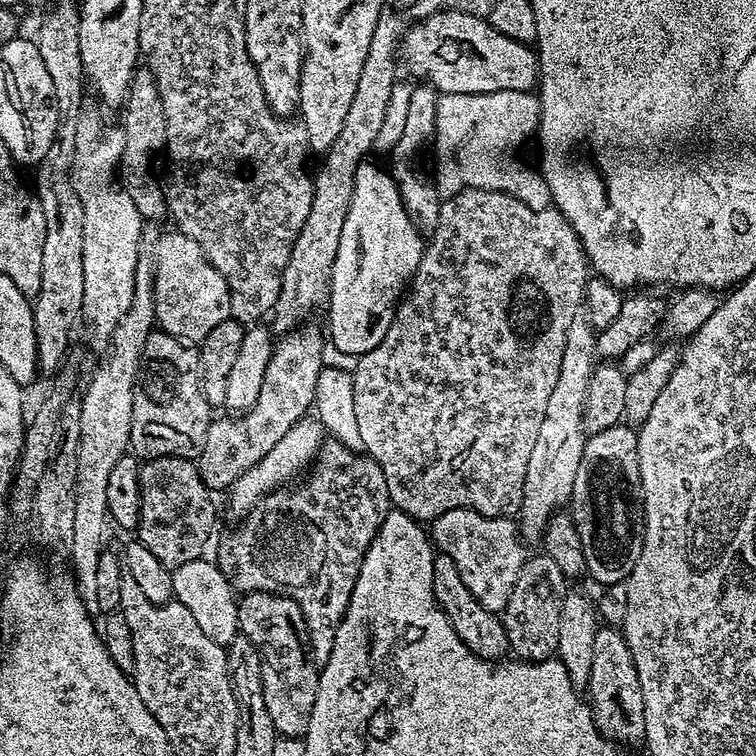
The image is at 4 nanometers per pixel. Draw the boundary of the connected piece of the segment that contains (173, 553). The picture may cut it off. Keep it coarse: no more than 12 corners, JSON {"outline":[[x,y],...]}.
{"outline":[[180,456],[140,465],[138,539],[175,570],[201,559],[216,508]]}

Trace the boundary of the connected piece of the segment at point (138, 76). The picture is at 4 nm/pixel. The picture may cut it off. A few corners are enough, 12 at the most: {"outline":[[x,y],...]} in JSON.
{"outline":[[137,67],[122,105],[118,179],[145,221],[168,203],[152,159],[164,148],[162,98]]}

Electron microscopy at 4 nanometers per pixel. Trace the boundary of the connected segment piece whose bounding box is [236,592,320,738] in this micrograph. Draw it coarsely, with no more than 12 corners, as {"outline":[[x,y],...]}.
{"outline":[[276,592],[239,597],[239,635],[262,662],[281,737],[303,738],[318,668]]}

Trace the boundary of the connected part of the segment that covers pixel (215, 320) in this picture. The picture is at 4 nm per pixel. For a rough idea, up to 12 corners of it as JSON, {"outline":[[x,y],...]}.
{"outline":[[179,230],[156,240],[152,305],[196,346],[231,317],[226,278]]}

